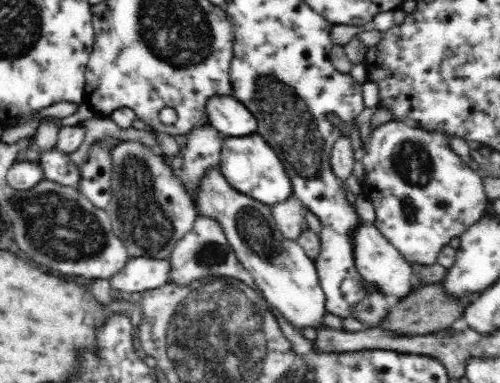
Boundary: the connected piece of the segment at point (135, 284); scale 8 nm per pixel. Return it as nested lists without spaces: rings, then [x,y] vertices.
[[[135,257],[111,279],[111,287],[130,298],[167,284],[170,262],[168,258]]]

